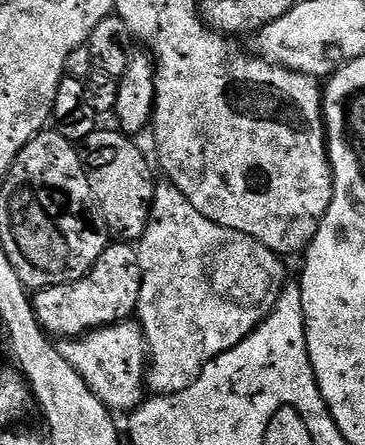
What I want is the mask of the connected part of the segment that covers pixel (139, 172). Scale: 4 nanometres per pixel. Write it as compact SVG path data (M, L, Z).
M99 129L87 137L82 164L86 167L88 185L92 185L92 193L106 219L107 227L119 240L138 241L150 224L156 186L155 168L152 163L150 168L145 153L134 144L137 142L131 136L122 134L121 130L113 130Z

